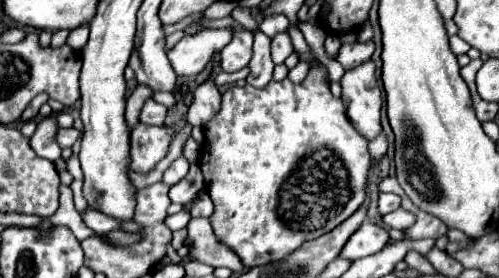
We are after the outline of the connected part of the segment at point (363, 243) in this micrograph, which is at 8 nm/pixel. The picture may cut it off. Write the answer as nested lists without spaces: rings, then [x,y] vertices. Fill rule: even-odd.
[[[363,222],[361,228],[349,238],[345,248],[341,250],[341,256],[351,260],[369,256],[373,252],[379,252],[387,244],[387,240],[389,240],[389,234],[385,228],[371,222]]]

